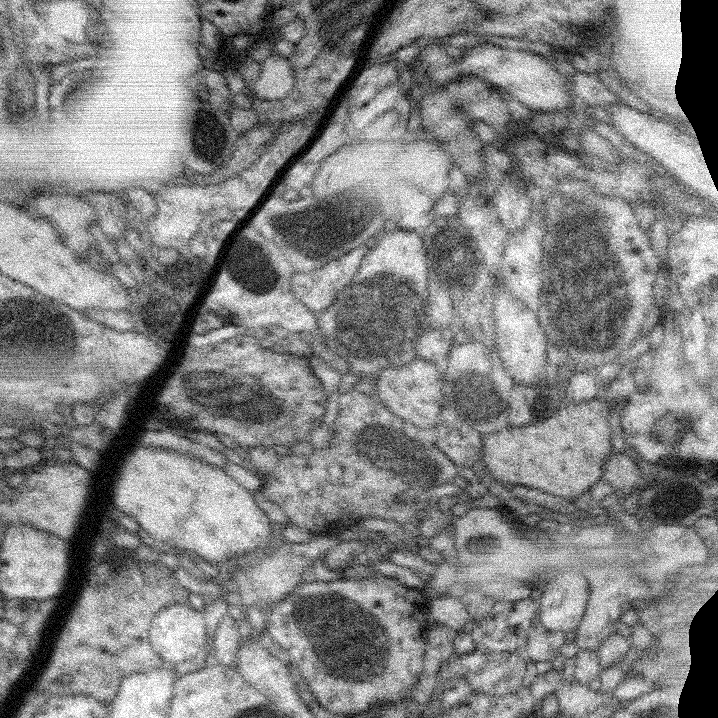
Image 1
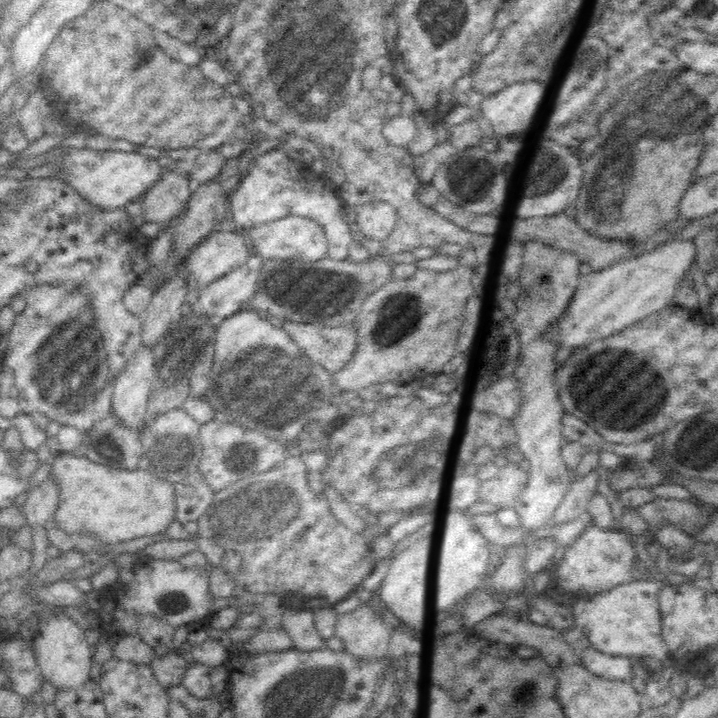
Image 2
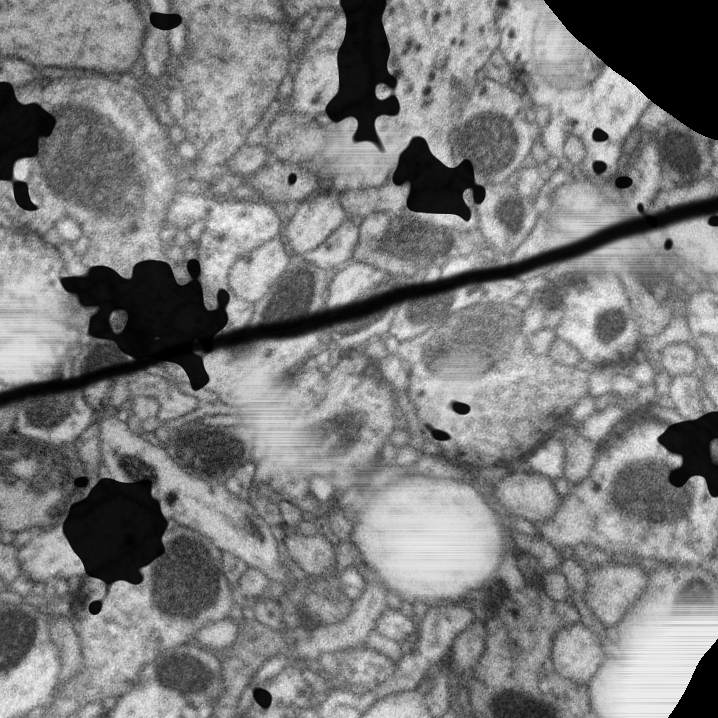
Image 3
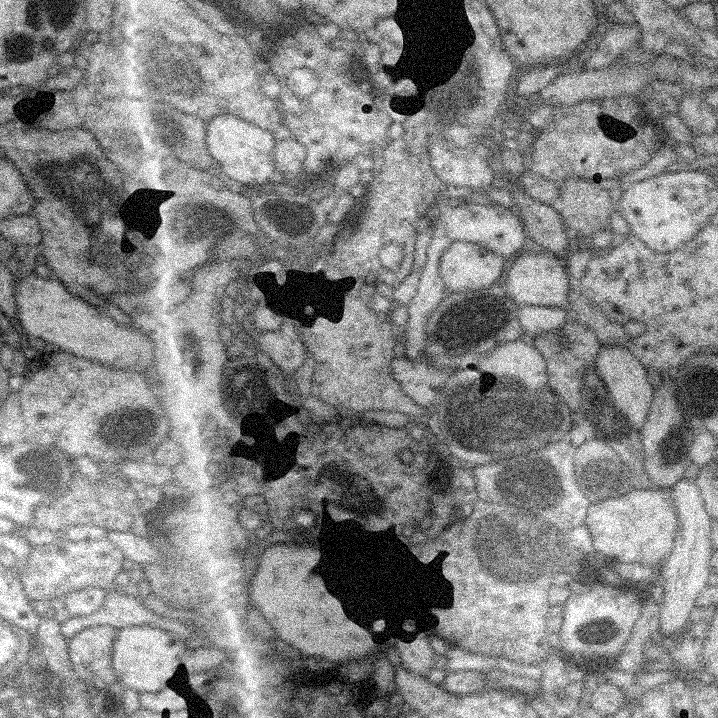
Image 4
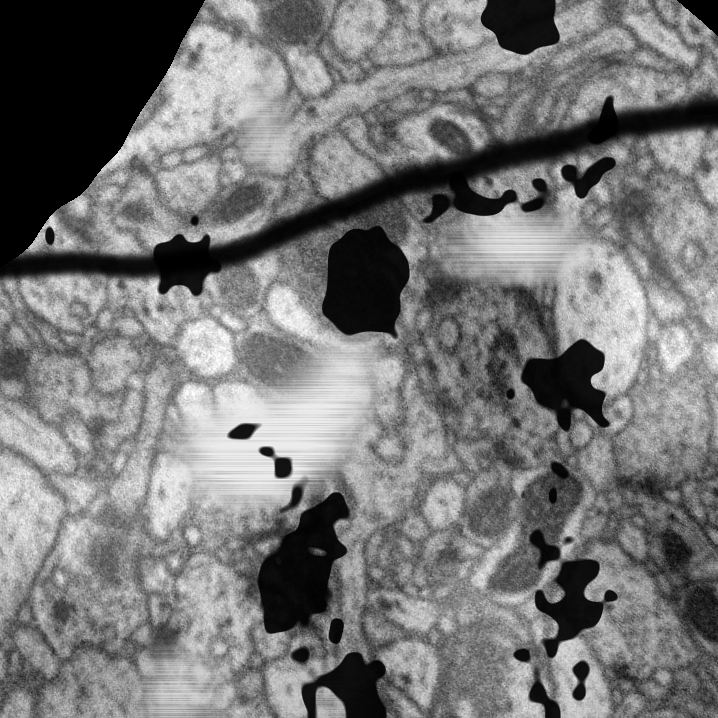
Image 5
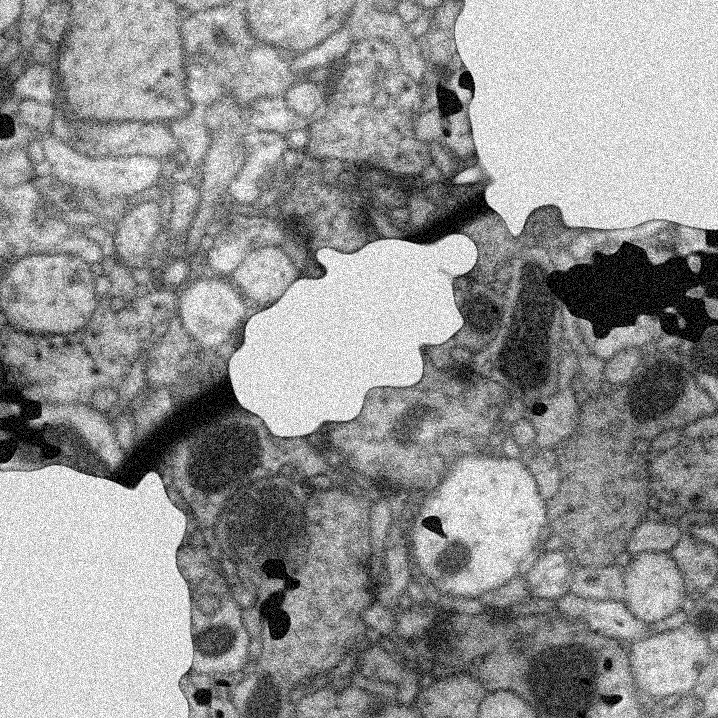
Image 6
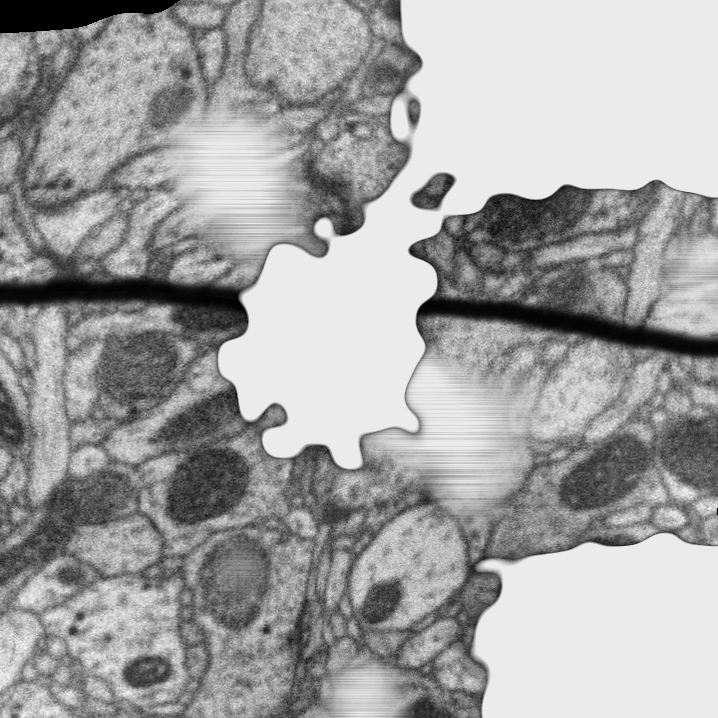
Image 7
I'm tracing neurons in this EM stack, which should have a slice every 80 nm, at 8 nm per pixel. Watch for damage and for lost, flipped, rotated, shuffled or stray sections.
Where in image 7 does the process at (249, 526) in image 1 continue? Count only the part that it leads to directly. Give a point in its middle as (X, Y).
(416, 563)

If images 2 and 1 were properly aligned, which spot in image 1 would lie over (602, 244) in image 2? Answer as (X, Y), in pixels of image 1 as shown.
(25, 185)

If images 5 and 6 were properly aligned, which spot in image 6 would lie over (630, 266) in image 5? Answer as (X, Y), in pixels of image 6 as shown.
(472, 599)

